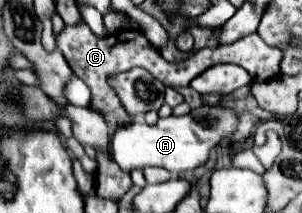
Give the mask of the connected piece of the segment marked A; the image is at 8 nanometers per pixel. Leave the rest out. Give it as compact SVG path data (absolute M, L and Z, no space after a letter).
M203 105L183 117L171 115L167 119L159 119L155 125L133 121L131 125L119 127L115 131L111 141L111 155L123 171L145 167L163 167L171 173L193 171L207 163L211 149L215 149L223 139L229 139L237 131L237 123L237 113L221 105Z

